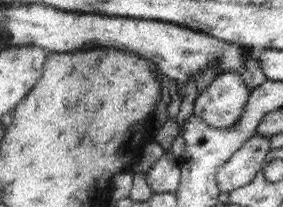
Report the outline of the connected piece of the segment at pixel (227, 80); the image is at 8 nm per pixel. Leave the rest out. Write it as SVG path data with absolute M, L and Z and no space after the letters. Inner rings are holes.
M242 74L215 76L206 90L199 90L194 115L214 129L232 129L241 120L251 90Z

